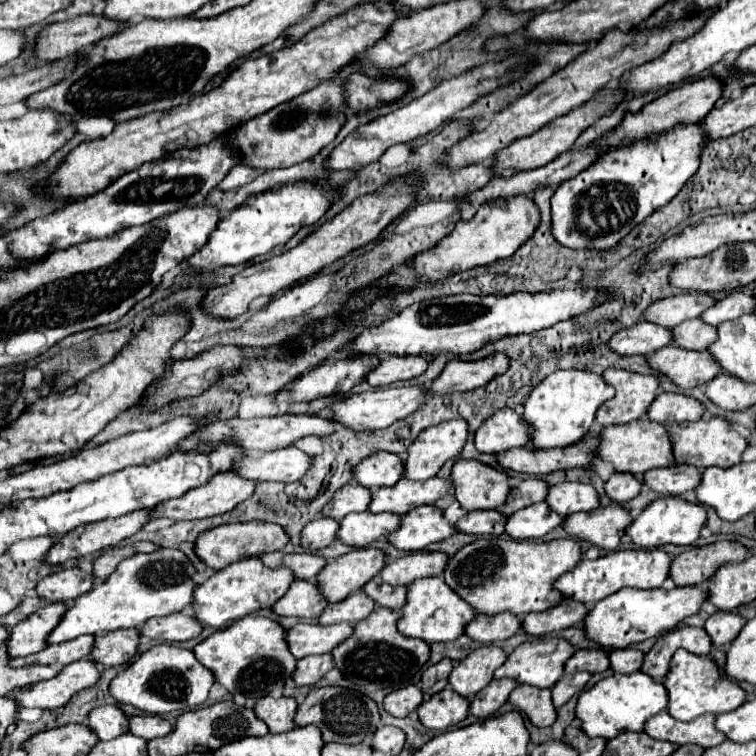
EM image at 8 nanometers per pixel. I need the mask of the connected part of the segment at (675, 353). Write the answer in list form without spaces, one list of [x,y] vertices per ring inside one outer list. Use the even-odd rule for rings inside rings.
[[[663,347],[649,363],[655,371],[667,375],[679,387],[701,387],[713,379],[713,375],[721,373],[721,367],[713,363],[709,351],[685,351],[683,347]]]

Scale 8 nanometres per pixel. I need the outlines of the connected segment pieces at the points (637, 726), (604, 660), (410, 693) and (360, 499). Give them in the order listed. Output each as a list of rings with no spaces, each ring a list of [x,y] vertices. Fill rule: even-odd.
[[[643,671],[629,675],[611,675],[595,683],[589,691],[583,691],[577,701],[577,717],[583,721],[583,731],[589,737],[613,739],[621,731],[643,731],[645,721],[667,709],[667,689],[661,679],[643,675]]]
[[[579,649],[567,663],[565,663],[565,673],[575,673],[575,671],[607,671],[609,669],[609,655],[605,649]]]
[[[409,685],[389,693],[383,701],[383,709],[389,711],[393,717],[407,717],[421,703],[423,703],[423,691],[415,685]]]
[[[349,483],[335,493],[331,503],[323,507],[323,515],[341,521],[347,513],[367,511],[369,503],[371,503],[371,491],[367,487],[361,487],[359,483]]]

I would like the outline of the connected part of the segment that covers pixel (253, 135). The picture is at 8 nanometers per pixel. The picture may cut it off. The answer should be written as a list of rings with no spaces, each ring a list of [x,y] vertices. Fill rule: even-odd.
[[[343,77],[319,83],[313,91],[307,91],[301,97],[291,99],[289,103],[277,105],[265,115],[249,119],[249,123],[243,123],[239,129],[225,135],[225,143],[241,151],[243,165],[261,171],[291,167],[295,163],[307,161],[317,155],[325,145],[329,145],[343,127],[347,119],[345,85],[347,79]]]

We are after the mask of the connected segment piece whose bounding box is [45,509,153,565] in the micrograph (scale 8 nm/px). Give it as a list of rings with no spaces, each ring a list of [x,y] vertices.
[[[153,509],[133,511],[129,515],[115,517],[115,519],[103,519],[97,523],[85,523],[77,527],[77,531],[69,531],[69,535],[63,535],[45,555],[45,561],[55,565],[67,559],[93,555],[107,547],[119,545],[123,539],[135,535],[137,531],[141,531],[141,527],[145,527],[151,521],[149,511]]]

